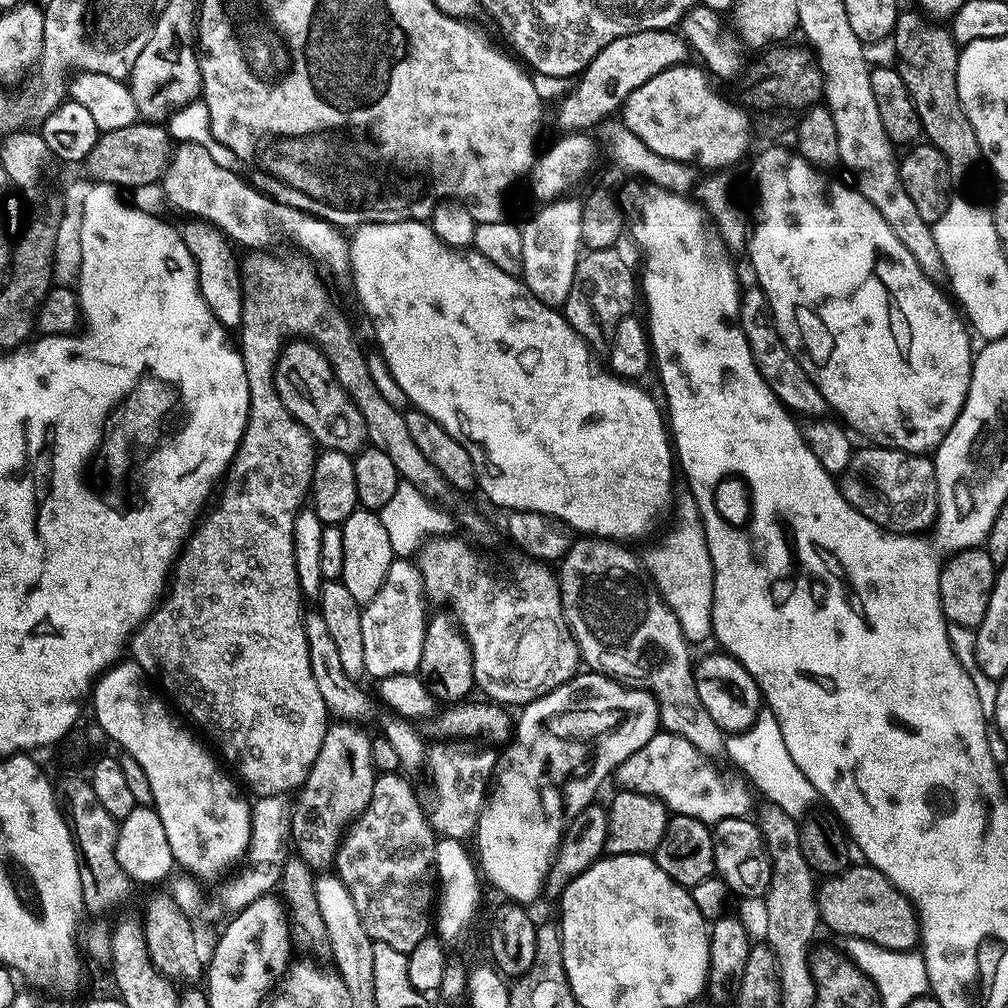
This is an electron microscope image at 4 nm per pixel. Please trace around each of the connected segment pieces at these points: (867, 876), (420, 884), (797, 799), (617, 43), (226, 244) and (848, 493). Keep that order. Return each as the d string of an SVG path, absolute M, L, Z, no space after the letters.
M860 862L857 868L849 866L843 872L829 875L825 880L828 881L819 885L814 896L816 909L820 912L820 922L825 929L828 927L830 931L844 936L843 938L869 940L895 952L906 952L917 947L920 939L920 921L916 915L916 909L877 868Z
M399 771L377 775L368 809L352 823L351 828L344 833L344 839L340 841L334 872L340 877L346 890L350 890L350 898L354 898L358 918L362 918L362 926L366 926L366 934L370 934L372 941L410 953L414 946L418 946L418 942L422 942L422 938L430 934L428 911L432 908L432 900L434 904L434 885L437 883L438 836L426 815L426 808L424 812L411 782L407 779L411 780Z
M761 711L751 728L739 734L729 735L725 740L728 741L725 742L724 748L728 751L729 758L744 771L743 779L753 789L756 787L764 795L763 799L767 803L778 806L786 810L786 814L797 818L803 816L817 803L818 797L814 786L806 778L806 774L798 770L794 758L790 758L786 750L786 742L782 742L782 730L773 712Z
M655 28L614 38L610 46L603 48L586 65L571 92L559 101L562 129L588 130L591 124L606 119L611 112L619 113L624 100L634 90L638 90L642 82L650 82L654 74L662 74L662 70L685 63L689 56L690 49L676 30Z
M188 218L185 221L180 228L180 237L182 242L186 242L186 250L190 250L196 263L202 298L206 298L206 306L210 306L214 318L218 318L218 322L223 324L225 329L239 329L244 292L240 289L242 268L238 263L238 256L236 260L235 254L232 253L233 241L225 236L221 228L215 228L208 220Z
M872 450L869 456L857 455L854 460L854 470L849 470L839 477L840 493L866 518L870 518L880 528L886 528L897 534L920 534L937 523L940 507L940 494L936 482L936 465L927 455L895 450Z

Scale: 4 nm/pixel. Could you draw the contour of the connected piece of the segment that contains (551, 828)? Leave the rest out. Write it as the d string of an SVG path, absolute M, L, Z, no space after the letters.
M584 670L553 692L523 705L519 712L520 717L517 715L514 720L514 735L496 758L494 783L477 818L474 852L483 879L508 896L504 898L528 906L531 900L541 899L551 858L574 814L593 803L604 779L607 776L609 779L634 750L642 750L642 746L656 736L660 728L660 711L656 697L648 689L633 688L611 676Z

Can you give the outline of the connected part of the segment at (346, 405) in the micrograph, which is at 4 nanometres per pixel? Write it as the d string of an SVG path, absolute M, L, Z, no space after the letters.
M297 339L285 344L276 360L276 389L282 406L290 410L292 417L312 435L321 449L349 454L364 451L368 444L366 422L344 387L336 383L330 362L315 344Z

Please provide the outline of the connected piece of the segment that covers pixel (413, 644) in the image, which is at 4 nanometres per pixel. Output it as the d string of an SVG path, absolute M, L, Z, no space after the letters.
M408 558L393 559L378 594L374 594L372 601L362 608L362 647L366 658L364 671L369 677L419 673L426 631L424 604L426 597L419 567Z

